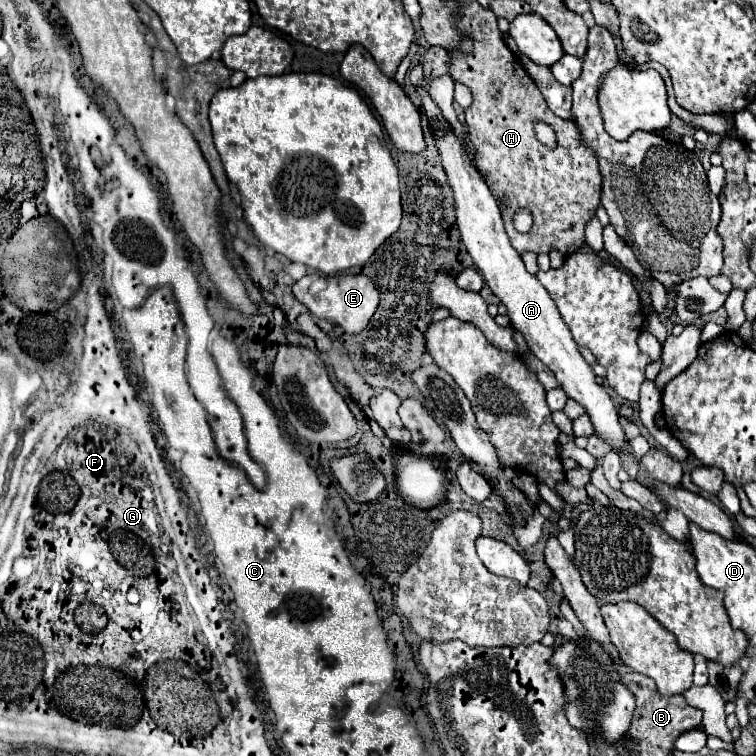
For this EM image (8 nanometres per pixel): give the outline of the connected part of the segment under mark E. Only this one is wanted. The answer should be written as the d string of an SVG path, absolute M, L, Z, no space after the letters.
M308 273L304 279L296 281L292 287L294 297L308 307L308 311L318 317L340 325L346 333L362 331L372 319L378 307L378 289L364 275L332 275L326 277L322 273Z

